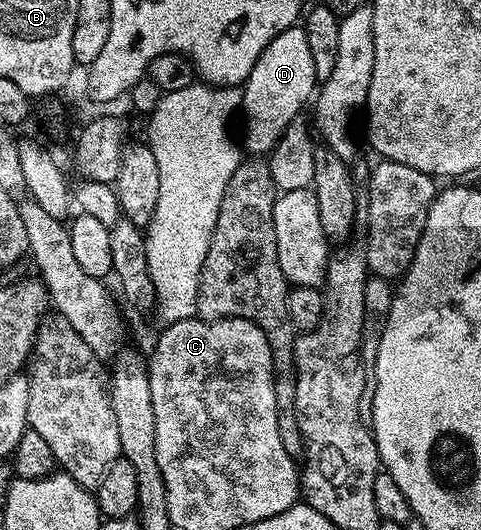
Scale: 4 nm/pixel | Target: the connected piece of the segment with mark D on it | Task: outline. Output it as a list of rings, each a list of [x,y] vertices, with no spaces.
[[[300,23],[291,25],[266,43],[242,87],[240,115],[244,117],[243,148],[252,155],[269,154],[276,148],[278,139],[282,139],[282,131],[290,127],[290,119],[305,112],[304,104],[313,100],[317,89],[314,59],[310,56],[310,45],[306,43],[304,26]]]

